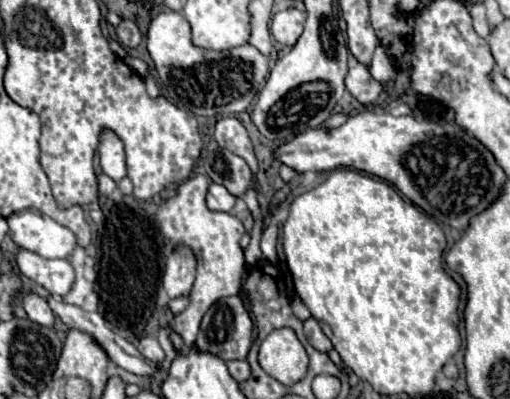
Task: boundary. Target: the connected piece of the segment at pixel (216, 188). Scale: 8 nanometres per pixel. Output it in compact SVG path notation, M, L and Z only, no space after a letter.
M211 183L209 193L207 193L207 207L213 211L231 211L235 207L237 197L227 193L227 189L223 189L223 185L219 183Z

